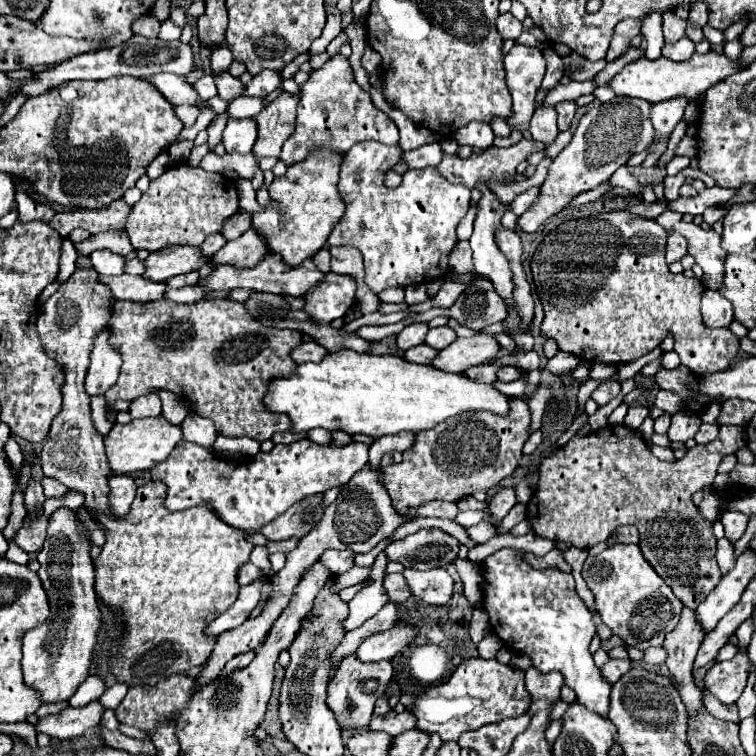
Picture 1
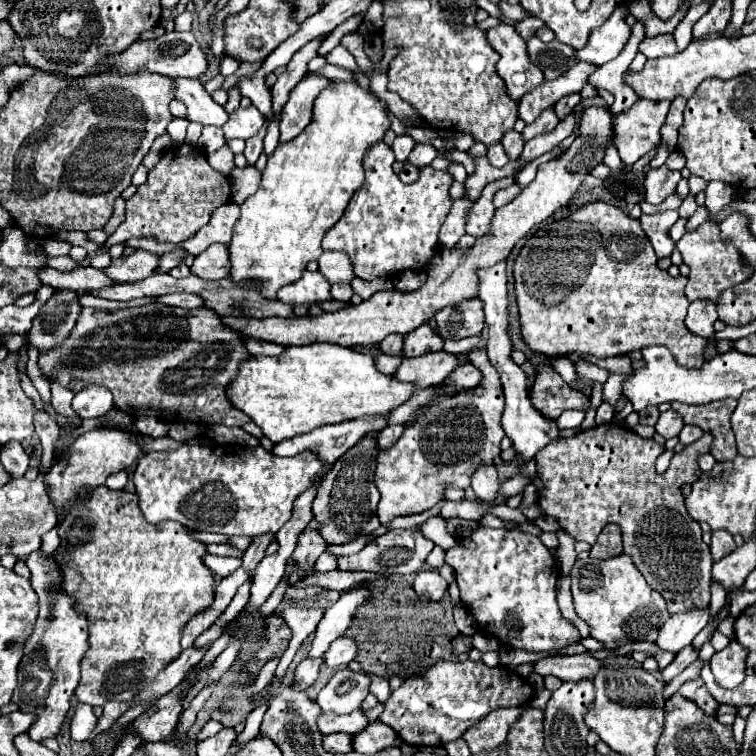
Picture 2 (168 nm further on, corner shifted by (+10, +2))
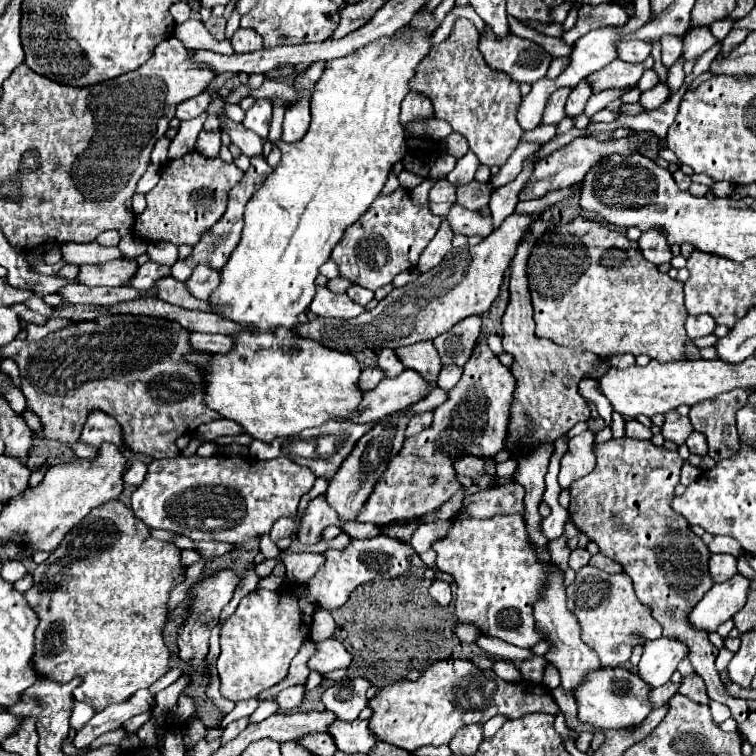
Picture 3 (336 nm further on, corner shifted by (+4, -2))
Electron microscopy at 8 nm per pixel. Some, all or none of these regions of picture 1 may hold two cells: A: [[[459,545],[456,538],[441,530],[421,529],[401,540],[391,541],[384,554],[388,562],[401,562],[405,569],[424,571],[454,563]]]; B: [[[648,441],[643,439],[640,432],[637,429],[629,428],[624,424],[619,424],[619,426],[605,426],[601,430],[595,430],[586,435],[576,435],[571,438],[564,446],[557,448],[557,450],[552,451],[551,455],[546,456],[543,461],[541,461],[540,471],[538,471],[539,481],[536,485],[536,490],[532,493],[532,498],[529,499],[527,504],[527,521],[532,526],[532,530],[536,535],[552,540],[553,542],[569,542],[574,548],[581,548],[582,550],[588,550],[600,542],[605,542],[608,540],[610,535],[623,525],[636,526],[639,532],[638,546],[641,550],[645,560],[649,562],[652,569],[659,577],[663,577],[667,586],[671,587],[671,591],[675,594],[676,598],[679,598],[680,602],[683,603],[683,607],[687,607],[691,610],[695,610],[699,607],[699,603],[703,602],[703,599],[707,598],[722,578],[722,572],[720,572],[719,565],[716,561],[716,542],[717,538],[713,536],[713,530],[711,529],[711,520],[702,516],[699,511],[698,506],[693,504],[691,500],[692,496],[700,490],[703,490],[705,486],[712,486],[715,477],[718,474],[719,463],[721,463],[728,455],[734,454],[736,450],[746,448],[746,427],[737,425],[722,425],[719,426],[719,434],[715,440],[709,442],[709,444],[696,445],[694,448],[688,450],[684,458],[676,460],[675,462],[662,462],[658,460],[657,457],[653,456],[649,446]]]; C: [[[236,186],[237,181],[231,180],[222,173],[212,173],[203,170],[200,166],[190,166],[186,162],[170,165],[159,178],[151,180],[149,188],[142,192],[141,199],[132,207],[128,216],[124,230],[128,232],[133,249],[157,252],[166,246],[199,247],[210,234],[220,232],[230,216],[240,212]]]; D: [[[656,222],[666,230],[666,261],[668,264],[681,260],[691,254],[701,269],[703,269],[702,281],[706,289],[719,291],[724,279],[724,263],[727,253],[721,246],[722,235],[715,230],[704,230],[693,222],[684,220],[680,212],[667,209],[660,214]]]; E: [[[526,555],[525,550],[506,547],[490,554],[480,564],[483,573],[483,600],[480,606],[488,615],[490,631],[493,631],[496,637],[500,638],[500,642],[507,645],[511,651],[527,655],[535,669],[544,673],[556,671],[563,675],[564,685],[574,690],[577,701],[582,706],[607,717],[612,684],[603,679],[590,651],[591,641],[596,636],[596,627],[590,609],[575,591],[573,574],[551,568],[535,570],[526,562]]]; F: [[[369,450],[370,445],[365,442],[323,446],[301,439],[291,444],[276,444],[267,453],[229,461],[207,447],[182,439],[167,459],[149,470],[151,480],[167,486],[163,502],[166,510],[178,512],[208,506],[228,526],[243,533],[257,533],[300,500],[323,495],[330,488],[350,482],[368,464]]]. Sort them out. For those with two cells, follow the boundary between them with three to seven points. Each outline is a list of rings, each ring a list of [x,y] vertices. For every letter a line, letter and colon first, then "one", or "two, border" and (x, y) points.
A: one
B: one
C: one
D: two, border (666, 231), (677, 231), (684, 238), (687, 254)
E: one
F: one

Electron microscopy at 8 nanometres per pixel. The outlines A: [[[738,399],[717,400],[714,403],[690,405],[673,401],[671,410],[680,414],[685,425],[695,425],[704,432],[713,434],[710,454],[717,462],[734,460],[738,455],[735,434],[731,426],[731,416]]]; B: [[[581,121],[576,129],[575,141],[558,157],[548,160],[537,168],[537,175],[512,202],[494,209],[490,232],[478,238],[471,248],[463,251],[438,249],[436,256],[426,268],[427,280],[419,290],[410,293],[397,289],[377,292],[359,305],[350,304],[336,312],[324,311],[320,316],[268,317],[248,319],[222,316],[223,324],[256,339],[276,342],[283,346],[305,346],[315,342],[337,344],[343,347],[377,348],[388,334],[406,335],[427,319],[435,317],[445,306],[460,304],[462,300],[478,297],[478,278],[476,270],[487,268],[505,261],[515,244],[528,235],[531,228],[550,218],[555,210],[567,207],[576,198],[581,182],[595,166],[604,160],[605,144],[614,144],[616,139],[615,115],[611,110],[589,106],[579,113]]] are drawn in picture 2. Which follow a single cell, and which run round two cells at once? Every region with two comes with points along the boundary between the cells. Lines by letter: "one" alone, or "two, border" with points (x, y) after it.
A: one
B: one

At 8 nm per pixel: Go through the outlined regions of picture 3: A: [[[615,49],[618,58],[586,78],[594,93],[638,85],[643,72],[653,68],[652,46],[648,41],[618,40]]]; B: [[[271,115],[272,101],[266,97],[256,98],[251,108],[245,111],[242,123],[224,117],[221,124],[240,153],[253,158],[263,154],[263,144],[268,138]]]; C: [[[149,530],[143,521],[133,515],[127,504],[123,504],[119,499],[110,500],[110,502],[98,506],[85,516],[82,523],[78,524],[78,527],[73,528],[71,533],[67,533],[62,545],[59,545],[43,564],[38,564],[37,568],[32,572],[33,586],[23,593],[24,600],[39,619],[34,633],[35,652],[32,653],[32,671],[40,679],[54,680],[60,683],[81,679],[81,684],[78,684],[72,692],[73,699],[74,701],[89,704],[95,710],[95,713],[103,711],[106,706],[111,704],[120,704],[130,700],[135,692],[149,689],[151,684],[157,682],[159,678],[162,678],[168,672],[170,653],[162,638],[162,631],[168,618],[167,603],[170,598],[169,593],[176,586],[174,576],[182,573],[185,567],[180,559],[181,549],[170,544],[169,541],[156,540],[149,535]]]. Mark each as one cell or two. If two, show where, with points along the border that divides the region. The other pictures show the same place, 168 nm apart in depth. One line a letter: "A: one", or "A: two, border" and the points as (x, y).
A: two, border (649, 56), (637, 62), (624, 61), (618, 58)
B: two, border (242, 122), (253, 131), (263, 141)
C: one

